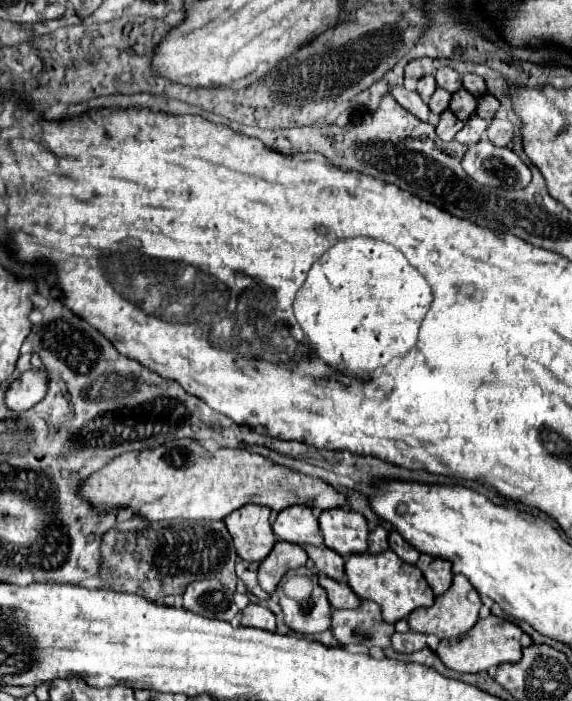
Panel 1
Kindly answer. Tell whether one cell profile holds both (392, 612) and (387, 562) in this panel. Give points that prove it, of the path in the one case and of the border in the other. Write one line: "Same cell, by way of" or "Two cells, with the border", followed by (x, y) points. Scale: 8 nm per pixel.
Same cell, by way of (390, 598), (372, 582), (386, 574)

